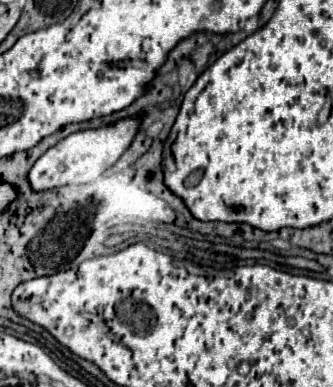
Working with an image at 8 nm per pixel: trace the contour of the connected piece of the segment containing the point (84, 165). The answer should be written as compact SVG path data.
M126 118L126 120L120 120L112 126L104 126L104 128L96 128L96 130L82 130L82 132L66 136L56 146L48 148L36 160L36 164L30 168L28 182L32 184L32 190L34 192L44 192L44 190L52 190L56 186L86 184L86 182L96 180L130 146L134 134L138 132L138 126L140 126L138 118Z

